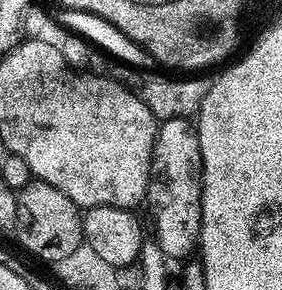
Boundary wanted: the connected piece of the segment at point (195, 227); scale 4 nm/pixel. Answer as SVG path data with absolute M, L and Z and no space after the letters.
M188 118L166 119L158 126L147 204L153 213L152 235L170 260L184 260L198 250L201 238L201 150L197 128Z

